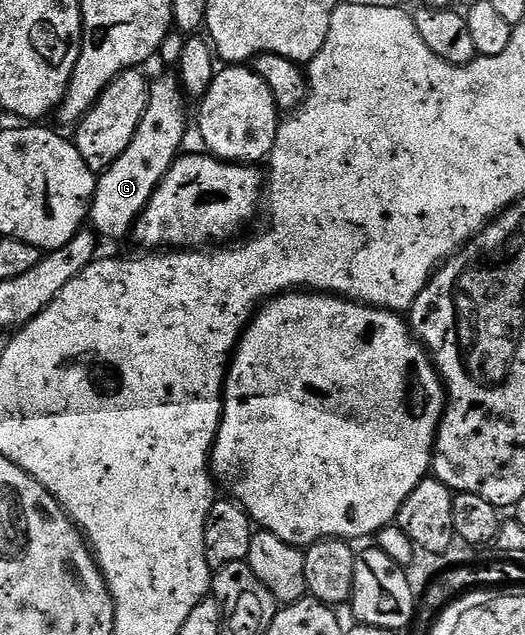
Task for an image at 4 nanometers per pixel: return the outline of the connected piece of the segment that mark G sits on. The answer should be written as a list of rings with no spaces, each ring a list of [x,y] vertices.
[[[178,77],[159,78],[156,82],[154,79],[150,83],[145,116],[141,120],[141,124],[137,128],[129,148],[125,148],[125,152],[121,152],[121,156],[117,156],[117,160],[108,170],[102,171],[98,175],[95,184],[95,195],[91,201],[89,222],[100,239],[123,238],[126,234],[128,237],[134,231],[135,221],[139,219],[139,215],[142,214],[143,209],[149,204],[153,192],[159,187],[159,181],[165,176],[165,172],[169,172],[169,168],[184,149],[183,137],[187,134],[186,104],[188,105]]]

